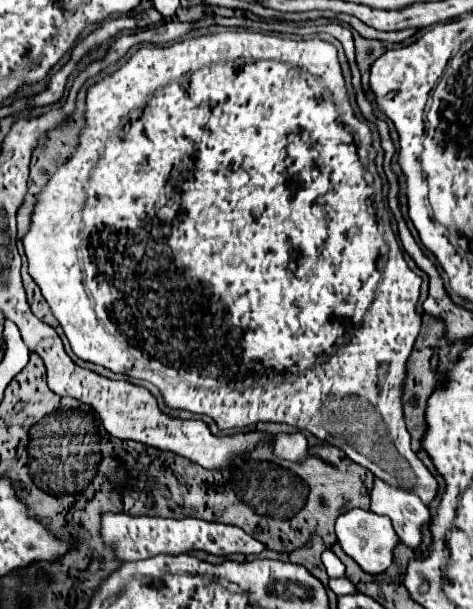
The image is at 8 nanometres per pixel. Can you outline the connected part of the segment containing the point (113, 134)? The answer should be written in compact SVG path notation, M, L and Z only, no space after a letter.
M231 27L212 35L178 41L172 47L144 47L116 73L88 89L86 127L80 137L80 147L38 195L30 231L24 237L28 271L42 289L42 295L54 317L60 321L72 351L80 359L98 363L114 373L146 379L162 391L166 405L172 409L206 413L220 429L242 429L252 427L258 421L278 421L290 423L300 431L310 431L326 441L332 439L332 435L324 435L324 431L348 427L348 419L364 419L364 407L372 403L372 407L380 411L388 447L384 447L384 451L372 451L372 455L364 455L364 451L348 451L348 457L370 469L384 483L412 491L424 505L430 505L438 497L440 485L436 475L426 469L410 447L410 433L404 425L400 401L406 373L404 363L420 331L416 301L422 279L408 267L398 239L390 229L390 213L382 201L374 155L370 129L356 119L350 107L336 47L320 37L302 39Z

